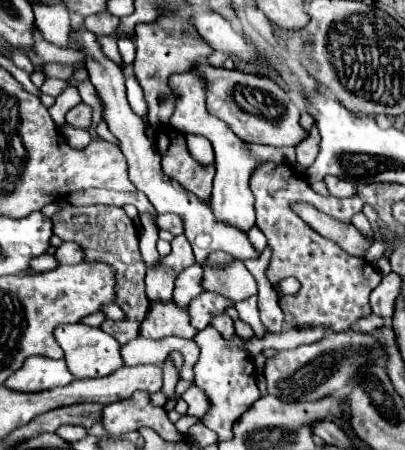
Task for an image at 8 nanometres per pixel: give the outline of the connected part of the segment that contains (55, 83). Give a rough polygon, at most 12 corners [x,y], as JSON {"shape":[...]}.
{"shape":[[47,79],[41,93],[57,97],[65,81]]}

